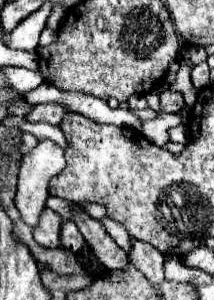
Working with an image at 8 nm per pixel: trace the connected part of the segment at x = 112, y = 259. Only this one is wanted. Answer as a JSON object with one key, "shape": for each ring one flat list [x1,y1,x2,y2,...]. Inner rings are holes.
{"shape":[[76,210,72,216,74,224,82,232,86,244,94,252,94,256,104,264,106,270,124,270,128,266,128,256,124,250,118,248,118,244,104,232,102,224,90,218,86,212]]}

